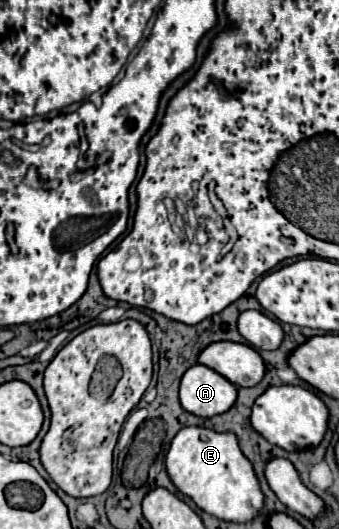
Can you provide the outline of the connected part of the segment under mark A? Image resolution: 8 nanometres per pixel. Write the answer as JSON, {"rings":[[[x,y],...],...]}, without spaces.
{"rings":[[[192,366],[180,384],[182,408],[200,418],[224,414],[234,406],[238,388],[208,366]]]}

